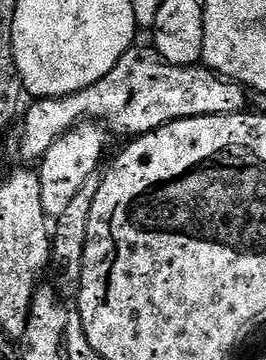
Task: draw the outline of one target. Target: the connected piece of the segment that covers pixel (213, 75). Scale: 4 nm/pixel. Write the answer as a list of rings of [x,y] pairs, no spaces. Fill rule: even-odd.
[[[133,45],[118,61],[118,65],[114,65],[114,69],[110,69],[110,73],[102,77],[102,81],[73,95],[63,95],[61,99],[32,101],[20,123],[20,155],[24,158],[21,160],[43,159],[50,145],[54,145],[58,137],[72,130],[85,117],[103,121],[109,132],[117,131],[120,135],[128,135],[127,137],[139,137],[174,121],[239,115],[249,110],[250,95],[244,84],[224,78],[207,65],[170,65],[163,62],[160,54],[151,46],[140,46]]]

